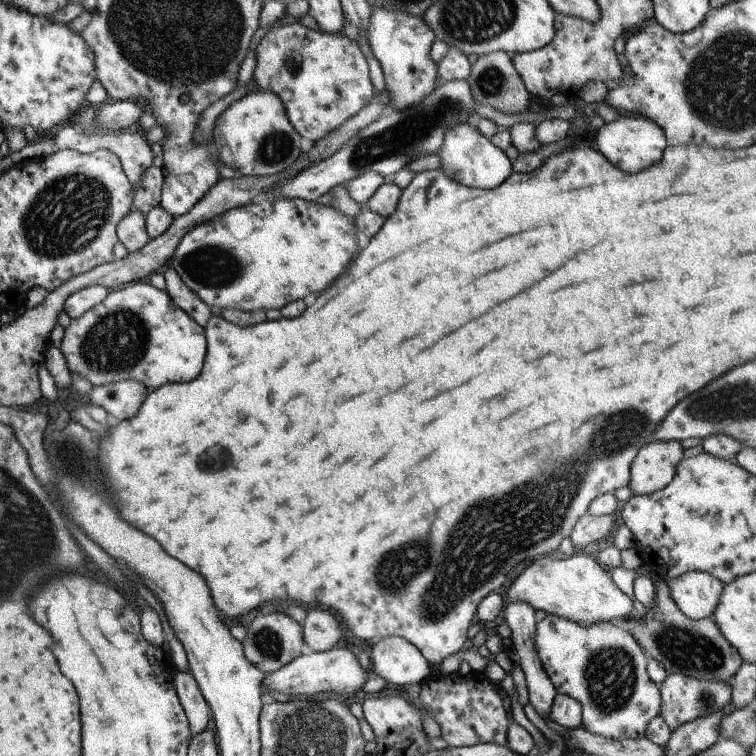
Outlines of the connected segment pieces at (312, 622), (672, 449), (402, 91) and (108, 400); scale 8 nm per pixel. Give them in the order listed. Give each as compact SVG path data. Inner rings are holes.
M315 607L306 610L303 618L302 641L314 652L329 650L339 642L339 618L331 610Z
M653 440L639 448L630 464L627 487L633 495L649 495L671 482L677 463L683 458L680 441Z
M371 7L366 38L371 54L382 70L384 88L388 94L388 108L393 111L408 109L434 89L436 64L430 57L434 34L423 18L405 15L400 10L389 11L388 8Z
M123 379L119 382L108 382L106 385L93 387L88 398L92 405L103 408L113 418L127 420L135 416L145 394L147 390L139 382Z

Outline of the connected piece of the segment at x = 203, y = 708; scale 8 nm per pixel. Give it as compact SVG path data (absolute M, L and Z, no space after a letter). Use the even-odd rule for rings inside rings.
M175 670L172 677L178 701L188 720L192 736L209 726L209 707L189 671Z

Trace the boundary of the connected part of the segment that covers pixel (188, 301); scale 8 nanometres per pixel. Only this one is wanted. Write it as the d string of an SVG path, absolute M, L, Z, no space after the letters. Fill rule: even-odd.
M167 266L162 274L165 281L165 291L173 304L179 310L185 311L199 326L204 327L211 317L209 307L199 297L183 284L183 281Z

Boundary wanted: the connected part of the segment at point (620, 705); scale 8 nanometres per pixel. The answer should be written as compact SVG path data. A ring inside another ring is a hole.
M546 615L540 622L537 622L535 625L535 650L536 655L539 657L540 663L548 676L548 679L551 681L553 688L556 692L568 697L571 697L573 700L576 700L580 704L582 711L582 724L581 726L591 734L599 735L605 737L606 739L640 739L644 736L644 732L647 726L647 723L660 714L660 692L659 685L653 683L645 672L646 666L646 657L644 652L641 650L641 647L636 643L636 640L623 630L621 626L617 624L611 624L610 621L604 623L603 621L598 623L591 624L577 624L576 622L562 619L556 617L555 615Z

